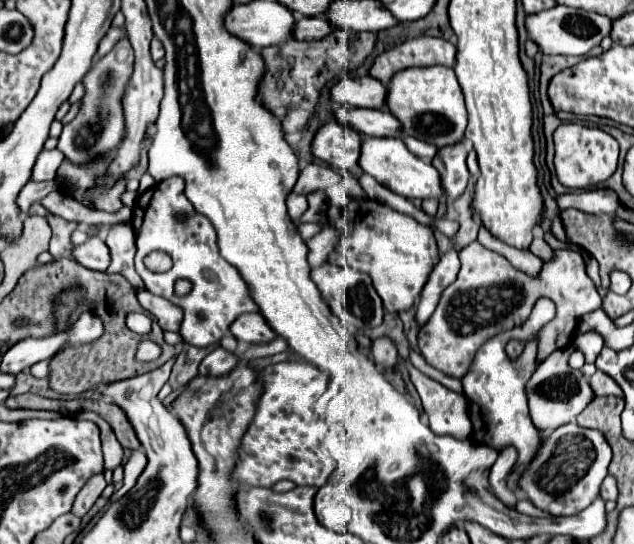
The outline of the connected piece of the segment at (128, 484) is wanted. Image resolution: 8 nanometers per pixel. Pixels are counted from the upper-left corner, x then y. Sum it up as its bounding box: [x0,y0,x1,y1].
[111,449,147,501]

